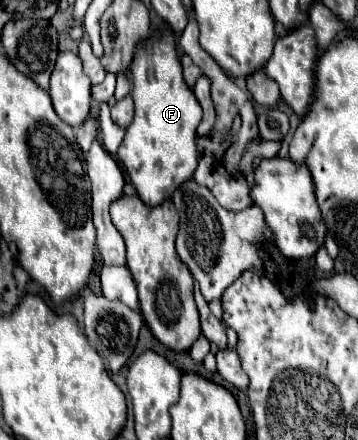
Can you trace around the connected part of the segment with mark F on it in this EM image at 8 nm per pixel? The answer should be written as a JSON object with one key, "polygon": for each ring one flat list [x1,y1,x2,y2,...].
{"polygon":[[172,31,152,35,144,41,144,47,136,49,132,83,136,115,118,147,118,159,134,183,138,197,148,203,148,207,156,207,170,199,172,191,176,191,180,183,194,175,198,163,196,127,202,119,202,109,192,89,184,83]]}

